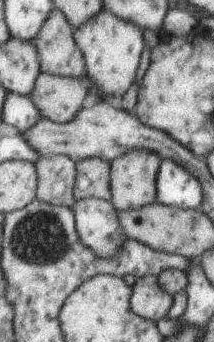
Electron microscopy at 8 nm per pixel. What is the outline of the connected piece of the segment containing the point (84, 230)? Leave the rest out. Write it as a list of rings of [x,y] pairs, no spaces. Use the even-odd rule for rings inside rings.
[[[99,198],[77,201],[74,208],[80,238],[99,257],[115,257],[126,239],[118,223],[118,212],[111,204]]]

